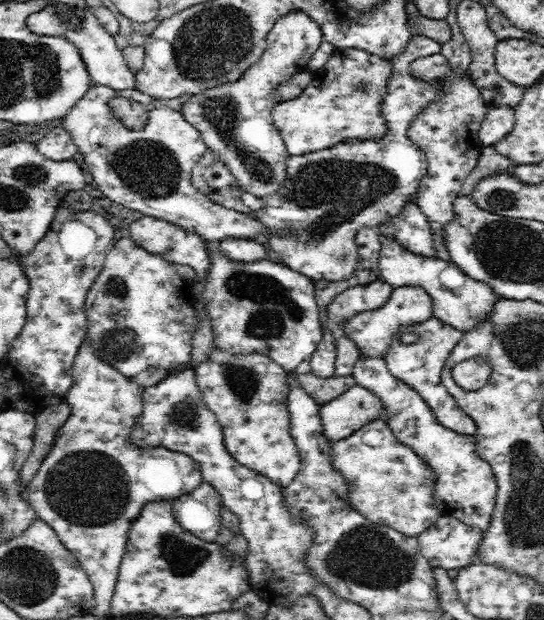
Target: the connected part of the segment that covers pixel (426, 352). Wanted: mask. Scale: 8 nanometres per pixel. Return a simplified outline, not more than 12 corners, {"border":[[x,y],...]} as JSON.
{"border":[[435,316],[409,328],[383,357],[419,392],[443,427],[476,423],[442,385],[442,364],[463,332]]}

